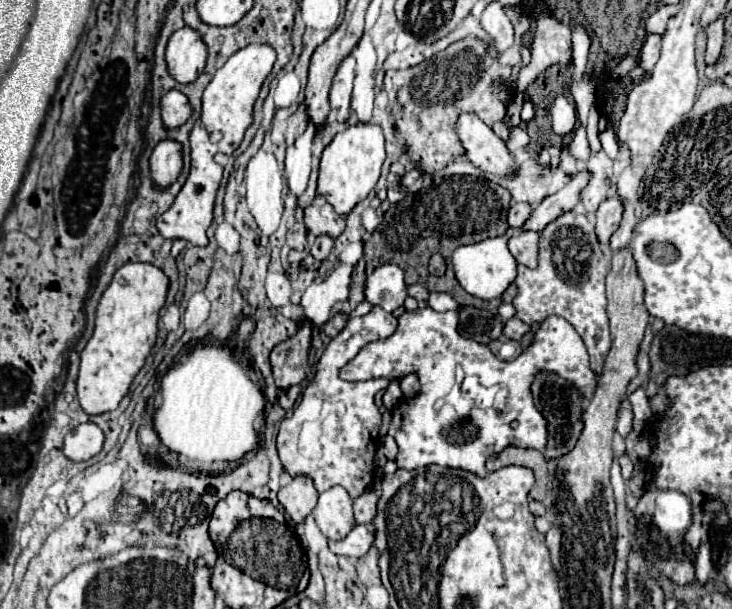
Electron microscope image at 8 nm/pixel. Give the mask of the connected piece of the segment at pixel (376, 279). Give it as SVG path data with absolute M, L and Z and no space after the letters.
M397 265L377 267L365 283L365 299L385 311L395 311L403 305L407 297L407 285L403 281L403 271Z

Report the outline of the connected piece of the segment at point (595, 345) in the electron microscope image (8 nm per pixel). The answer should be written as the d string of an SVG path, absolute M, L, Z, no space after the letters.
M563 213L541 231L539 241L539 265L535 269L517 267L517 297L513 299L515 317L523 323L541 323L549 315L565 317L581 335L587 353L591 357L591 369L599 375L603 371L603 359L607 357L609 321L607 321L607 295L605 275L609 271L609 259L597 241L595 227L583 213Z

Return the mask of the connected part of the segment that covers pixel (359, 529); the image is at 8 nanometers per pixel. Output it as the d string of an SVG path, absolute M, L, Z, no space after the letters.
M357 525L343 541L329 541L329 549L335 555L345 557L363 557L375 543L375 533L369 531L365 525Z

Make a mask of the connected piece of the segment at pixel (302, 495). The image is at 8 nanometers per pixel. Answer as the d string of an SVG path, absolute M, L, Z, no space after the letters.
M295 477L287 487L279 491L279 503L295 523L303 523L317 505L317 491L313 481L309 477Z

